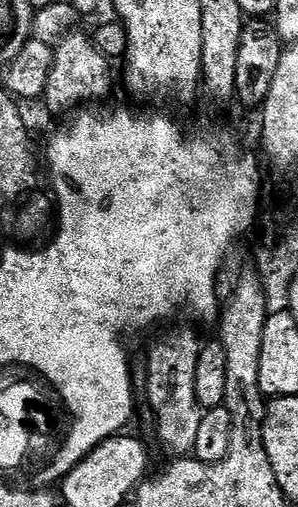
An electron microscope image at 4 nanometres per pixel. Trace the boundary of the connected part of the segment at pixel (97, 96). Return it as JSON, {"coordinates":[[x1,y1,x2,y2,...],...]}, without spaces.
{"coordinates":[[80,30,68,32,58,45,54,47,53,66,47,75,47,88,42,99,47,100,47,108,51,112,67,112,87,106,90,100,103,100,111,92,112,61,97,50,94,39]]}

